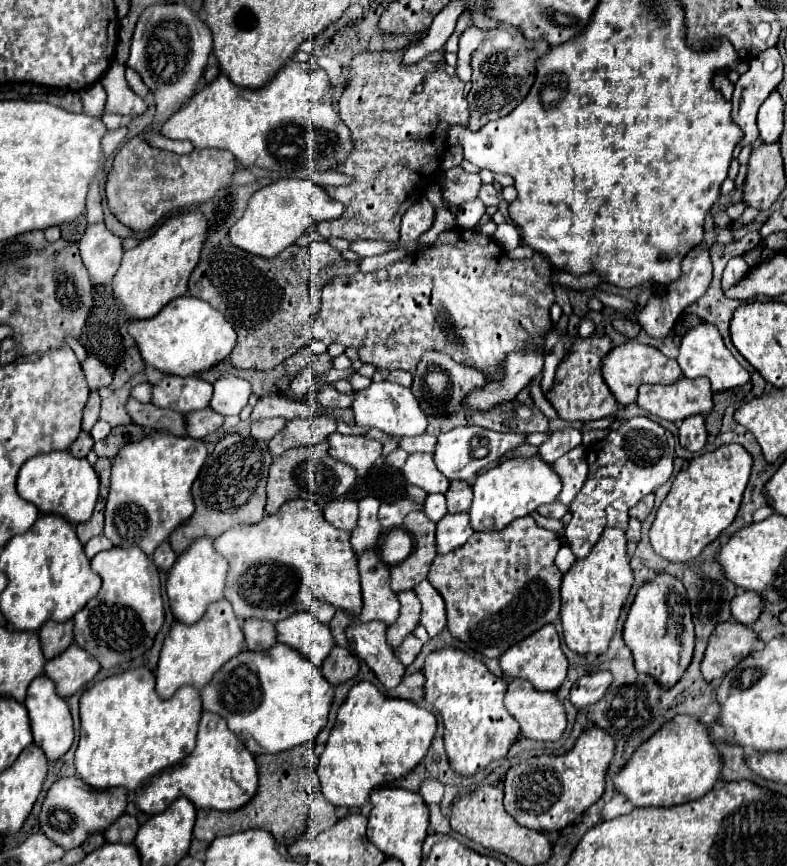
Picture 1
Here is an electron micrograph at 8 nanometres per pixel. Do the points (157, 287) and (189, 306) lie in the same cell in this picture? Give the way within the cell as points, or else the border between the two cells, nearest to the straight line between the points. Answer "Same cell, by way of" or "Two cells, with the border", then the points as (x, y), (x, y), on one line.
Two cells, with the border (126, 321), (152, 320), (152, 317), (155, 317), (168, 303), (170, 303), (170, 301), (176, 300), (178, 297), (183, 297), (187, 295)

